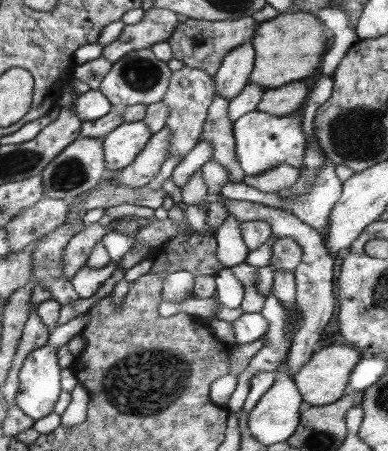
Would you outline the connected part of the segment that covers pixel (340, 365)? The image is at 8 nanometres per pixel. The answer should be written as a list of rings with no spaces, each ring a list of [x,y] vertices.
[[[330,345],[322,347],[311,359],[303,365],[295,375],[293,381],[303,401],[311,406],[324,406],[335,403],[344,395],[348,379],[356,363],[364,355],[358,355],[358,350],[346,345]]]

